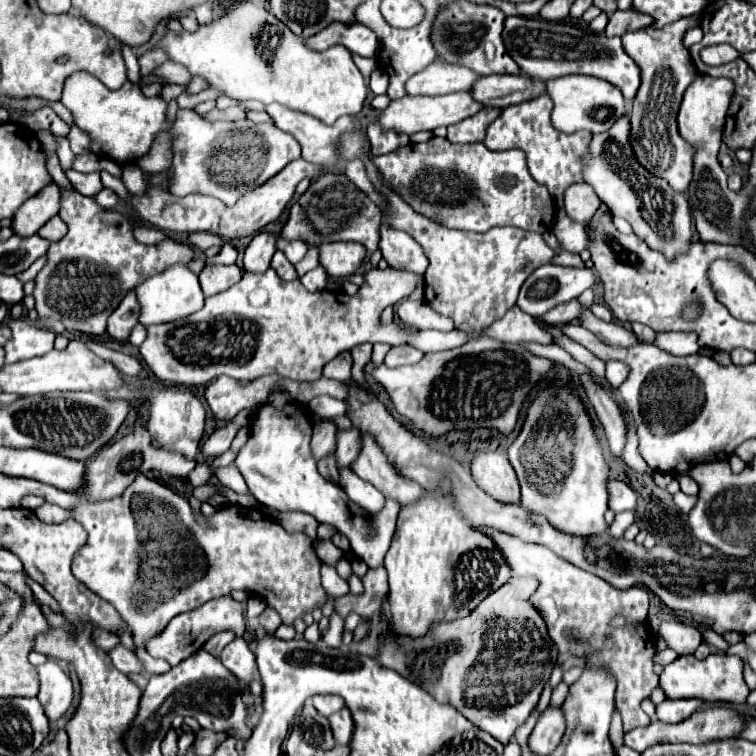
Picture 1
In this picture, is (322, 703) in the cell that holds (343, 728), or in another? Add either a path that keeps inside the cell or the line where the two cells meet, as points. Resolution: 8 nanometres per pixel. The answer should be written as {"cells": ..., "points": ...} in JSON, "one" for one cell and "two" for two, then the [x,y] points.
{"cells":"two","points":[[329,718],[331,715],[333,715],[334,712],[341,711],[342,708],[346,708]]}

